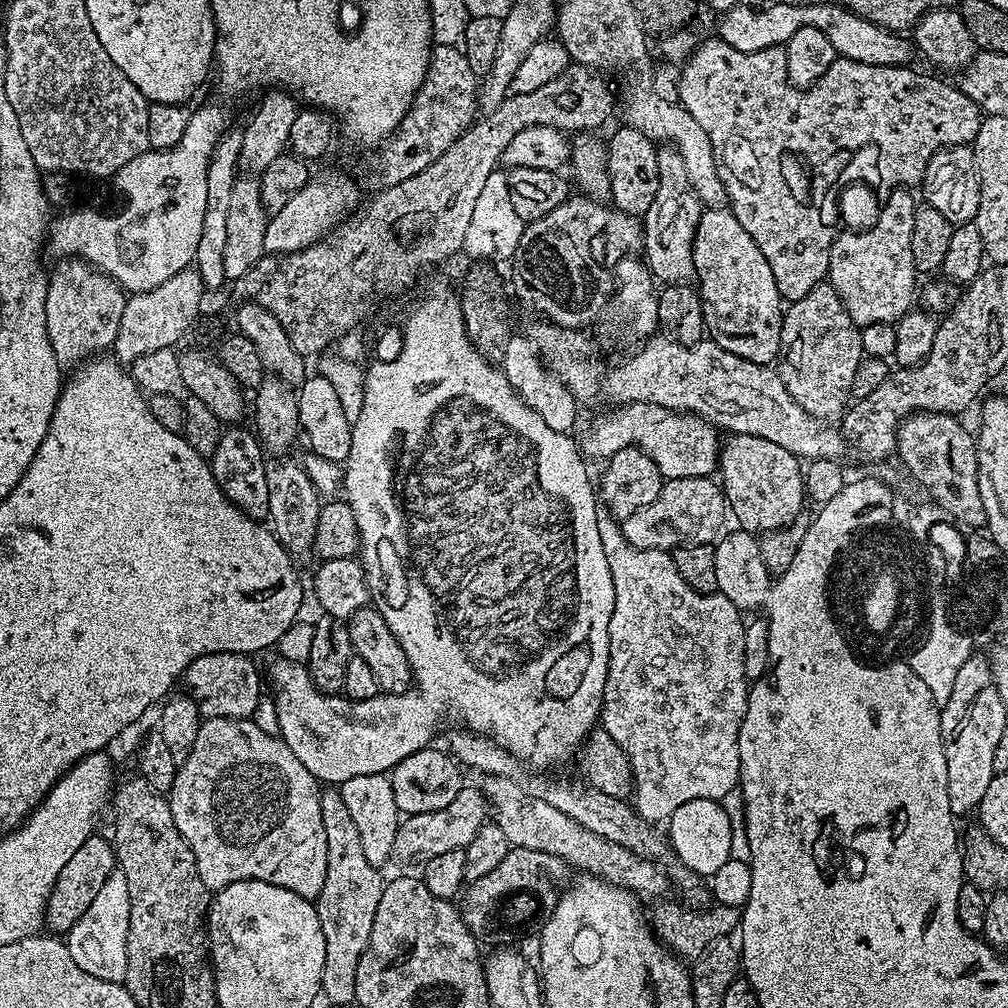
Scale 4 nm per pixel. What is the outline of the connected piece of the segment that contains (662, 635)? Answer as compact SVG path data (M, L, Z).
M611 515L600 516L598 534L602 534L602 550L606 550L606 562L610 566L610 574L614 578L614 614L610 614L610 660L606 674L604 698L600 701L599 723L610 738L628 755L632 767L634 781L634 811L641 819L649 822L664 822L682 806L682 802L690 802L696 798L710 798L721 801L723 796L738 787L740 783L740 759L738 758L738 730L742 726L742 718L748 705L748 668L744 665L744 620L741 609L730 602L730 598L720 595L719 591L696 592L678 574L675 559L669 553L658 550L635 548L624 537L623 527Z

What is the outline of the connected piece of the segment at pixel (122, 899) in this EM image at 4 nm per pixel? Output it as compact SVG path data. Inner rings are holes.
M117 870L106 878L102 890L98 890L94 902L90 902L86 909L86 914L82 914L82 918L78 918L78 922L74 922L72 929L67 932L70 958L74 958L78 970L86 970L86 974L92 974L94 978L121 983L126 974L129 930L130 885L126 882L126 874Z

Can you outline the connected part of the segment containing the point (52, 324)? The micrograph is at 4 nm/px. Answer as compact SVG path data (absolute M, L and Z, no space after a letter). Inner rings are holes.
M64 258L59 261L60 264L57 266L56 270L47 277L48 281L48 293L46 294L46 330L50 334L50 344L54 350L54 354L58 358L58 362L62 366L76 366L81 363L85 358L91 357L93 354L100 354L100 352L105 348L105 350L111 349L114 338L118 334L118 325L122 323L122 310L124 309L124 301L126 299L126 293L119 284L116 283L112 277L108 276L106 273L100 271L99 268L92 267L91 264L85 262L80 258Z

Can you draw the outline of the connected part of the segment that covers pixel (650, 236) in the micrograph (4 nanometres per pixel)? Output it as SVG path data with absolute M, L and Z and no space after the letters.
M675 146L657 147L656 157L660 171L658 194L654 194L654 203L642 217L642 259L657 281L683 284L691 281L696 271L694 238L702 205L690 182L690 174L686 174L686 162L682 162L682 154L678 154Z

